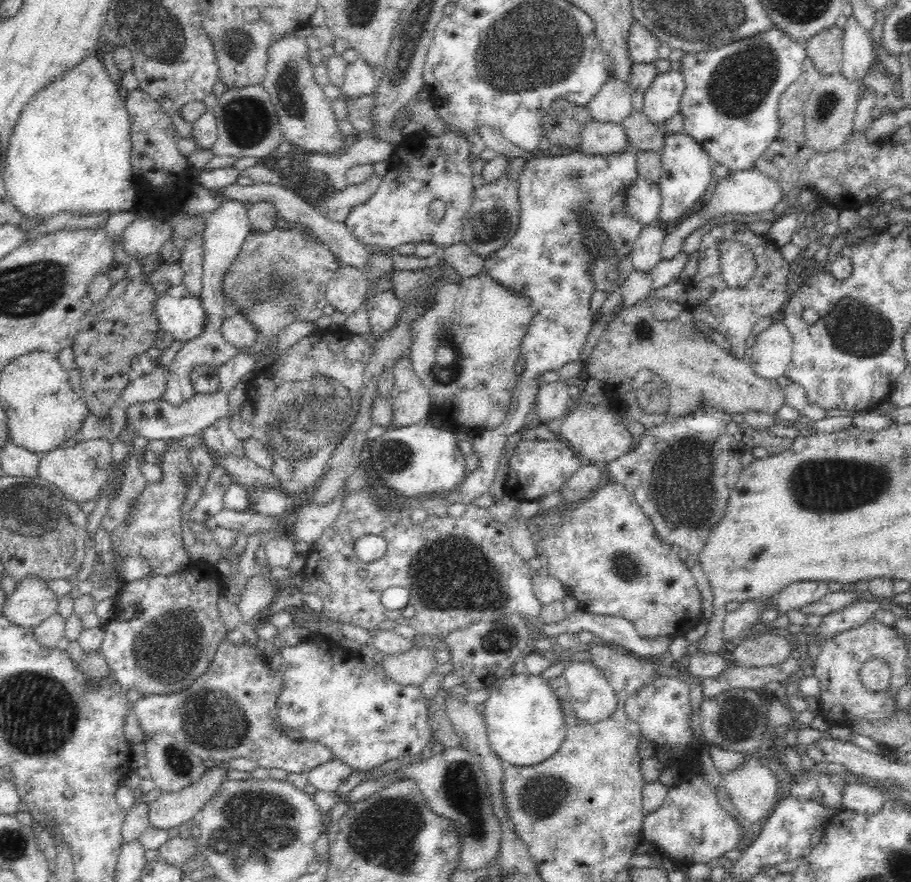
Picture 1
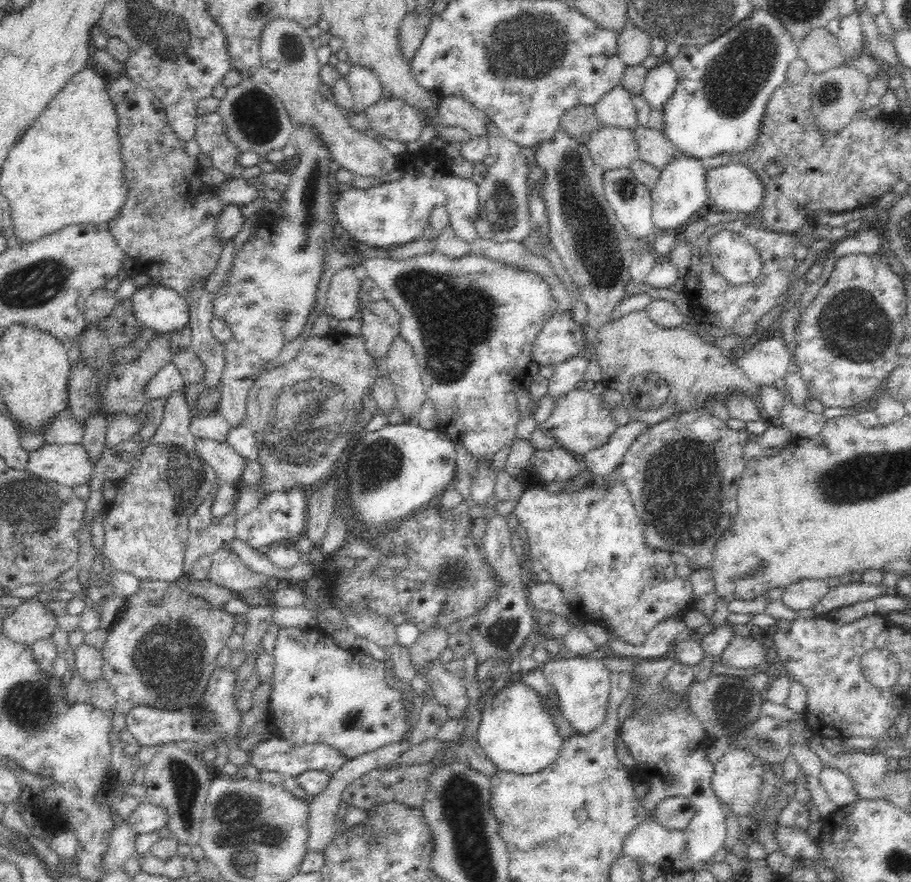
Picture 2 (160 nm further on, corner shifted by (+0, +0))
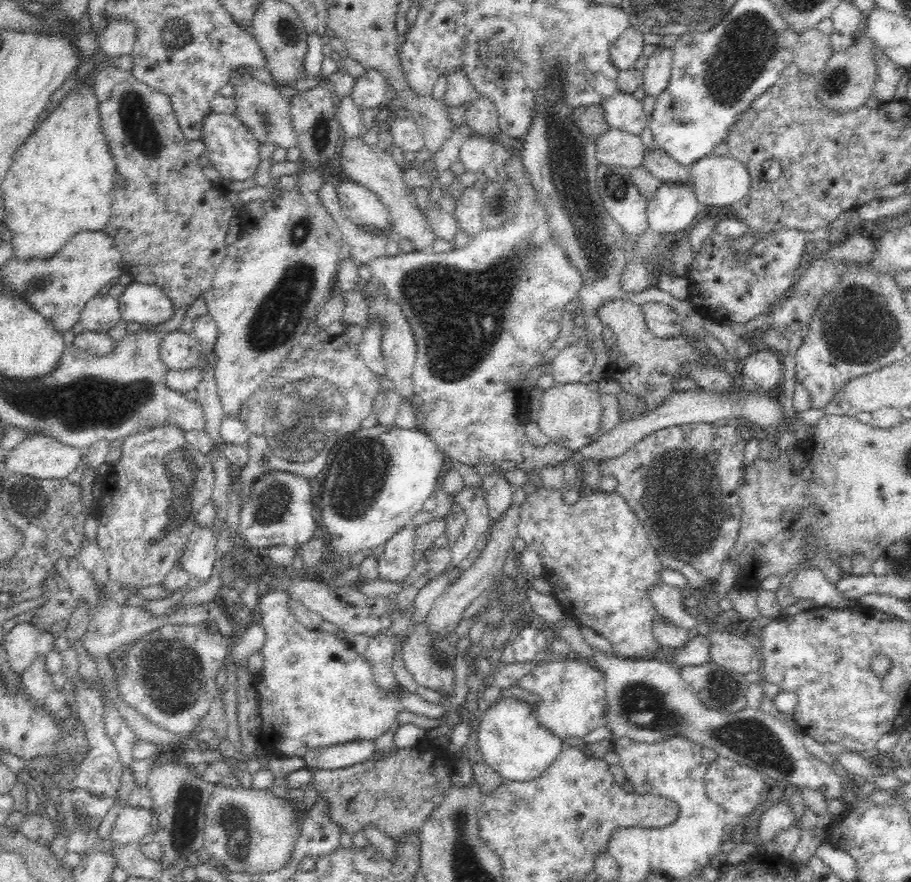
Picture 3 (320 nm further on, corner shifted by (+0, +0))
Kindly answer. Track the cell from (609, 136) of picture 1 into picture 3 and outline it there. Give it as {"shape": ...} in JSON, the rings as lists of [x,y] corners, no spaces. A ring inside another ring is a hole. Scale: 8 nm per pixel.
{"shape":[[[609,128],[595,145],[599,164],[628,170],[642,167],[645,148],[639,135]]]}

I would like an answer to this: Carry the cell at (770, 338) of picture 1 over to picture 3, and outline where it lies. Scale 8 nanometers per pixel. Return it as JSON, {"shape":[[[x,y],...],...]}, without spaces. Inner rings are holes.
{"shape":[[[758,346],[744,360],[741,376],[746,375],[766,391],[776,390],[783,378],[783,361],[768,347]]]}

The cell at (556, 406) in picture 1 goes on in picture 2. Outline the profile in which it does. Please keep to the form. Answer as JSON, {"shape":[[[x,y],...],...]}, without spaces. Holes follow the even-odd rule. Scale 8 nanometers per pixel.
{"shape":[[[583,349],[578,354],[556,364],[549,378],[548,394],[554,399],[574,390],[576,385],[583,380],[588,363],[589,360],[584,356]]]}

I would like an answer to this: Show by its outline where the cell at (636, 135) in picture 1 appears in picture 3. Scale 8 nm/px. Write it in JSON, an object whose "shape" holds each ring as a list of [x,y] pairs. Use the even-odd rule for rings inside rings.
{"shape":[[[656,146],[645,149],[642,167],[663,184],[689,184],[691,180],[688,168],[670,159]]]}

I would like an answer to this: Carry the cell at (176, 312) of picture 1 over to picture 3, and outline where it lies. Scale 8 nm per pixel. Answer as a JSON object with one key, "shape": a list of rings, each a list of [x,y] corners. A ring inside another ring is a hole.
{"shape":[[[132,281],[117,299],[121,320],[138,324],[160,324],[174,315],[172,300],[157,287]]]}

